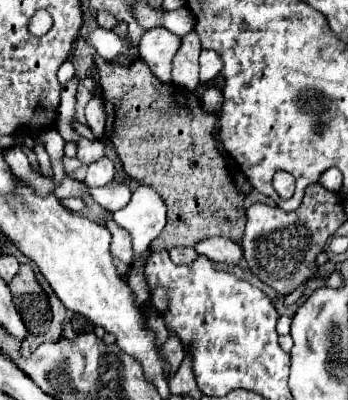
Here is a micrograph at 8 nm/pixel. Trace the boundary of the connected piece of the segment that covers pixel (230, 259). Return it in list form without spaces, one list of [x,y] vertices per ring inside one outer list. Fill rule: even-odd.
[[[214,236],[214,238],[204,238],[202,242],[198,242],[196,252],[210,258],[212,262],[228,262],[228,264],[238,264],[238,260],[242,258],[242,248],[240,244],[232,242],[230,238],[222,238],[222,236]]]

